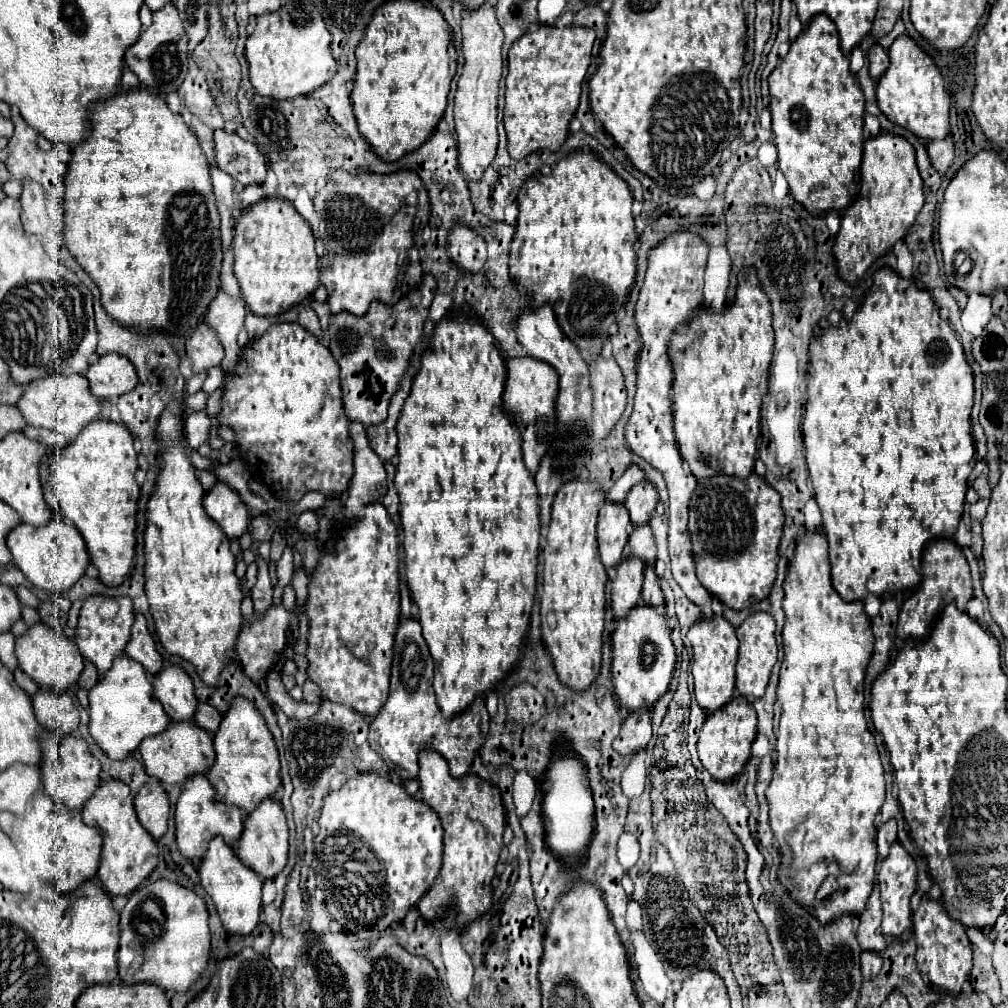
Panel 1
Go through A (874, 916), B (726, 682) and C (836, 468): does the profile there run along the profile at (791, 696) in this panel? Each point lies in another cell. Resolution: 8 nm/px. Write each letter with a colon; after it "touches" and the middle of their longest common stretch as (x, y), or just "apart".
A: touches (867, 899)
B: apart
C: touches (831, 575)

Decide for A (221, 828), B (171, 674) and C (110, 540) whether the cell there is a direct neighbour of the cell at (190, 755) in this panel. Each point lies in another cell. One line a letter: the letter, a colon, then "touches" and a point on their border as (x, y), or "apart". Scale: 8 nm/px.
A: touches (191, 777)
B: touches (181, 721)
C: apart

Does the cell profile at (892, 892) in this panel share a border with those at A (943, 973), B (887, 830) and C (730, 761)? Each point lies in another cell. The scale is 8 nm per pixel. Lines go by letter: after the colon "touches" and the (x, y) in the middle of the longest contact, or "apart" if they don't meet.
A: touches (911, 919)
B: touches (888, 851)
C: apart

